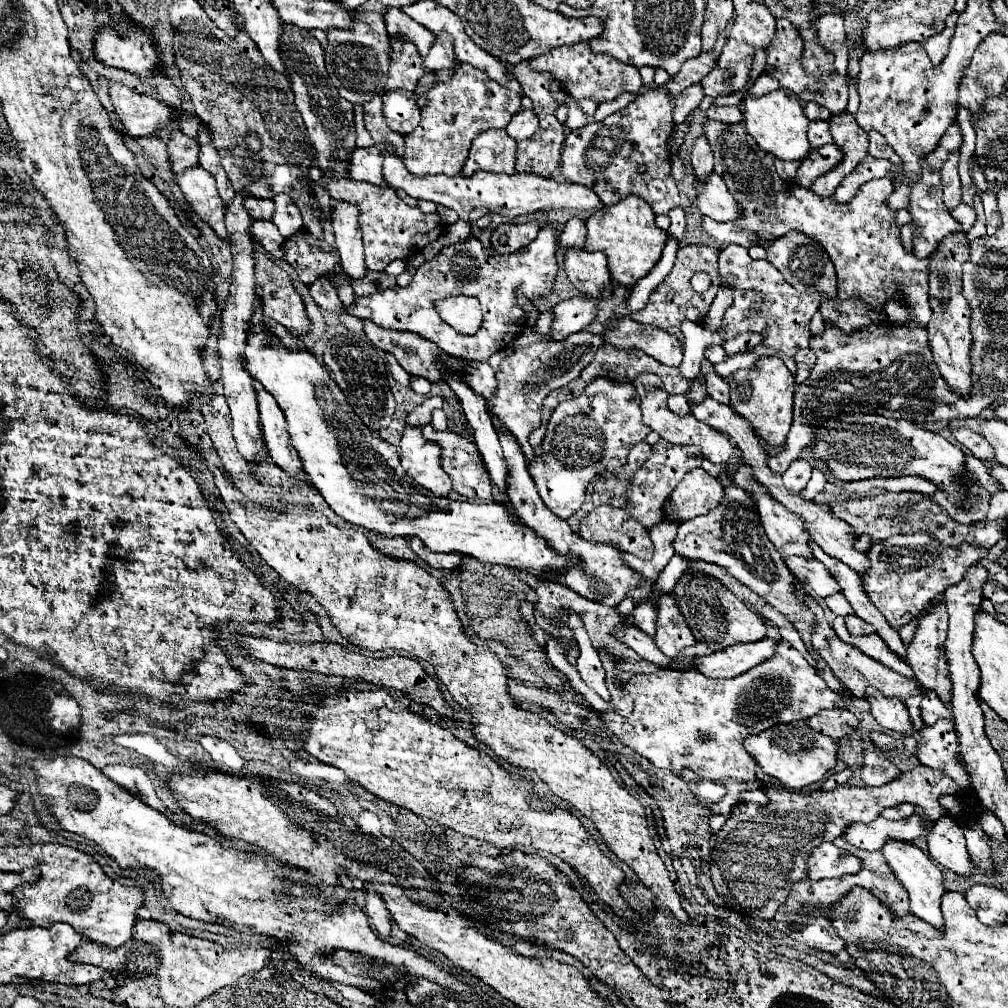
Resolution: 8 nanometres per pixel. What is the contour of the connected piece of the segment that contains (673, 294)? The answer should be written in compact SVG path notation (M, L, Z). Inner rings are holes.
M687 245L687 247L681 247L677 251L677 259L675 259L675 265L673 265L671 273L655 287L655 291L649 297L649 303L641 311L631 313L631 319L637 321L637 323L659 327L659 329L667 331L669 335L677 337L683 343L681 323L683 321L693 321L693 323L701 325L703 317L707 315L707 311L709 311L709 307L711 307L711 303L717 295L717 289L721 285L719 283L719 273L717 273L717 257L719 257L719 249L713 247L713 245ZM697 271L705 271L711 277L711 287L709 287L707 293L695 293L691 289L689 281Z

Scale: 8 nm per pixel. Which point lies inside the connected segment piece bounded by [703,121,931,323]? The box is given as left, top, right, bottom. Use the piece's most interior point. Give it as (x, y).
(861, 238)

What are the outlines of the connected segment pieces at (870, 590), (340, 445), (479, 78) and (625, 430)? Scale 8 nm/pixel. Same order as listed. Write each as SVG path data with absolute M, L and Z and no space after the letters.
M923 531L891 537L883 543L875 543L869 549L867 557L873 565L871 575L863 579L863 587L867 591L867 597L885 615L885 619L899 629L901 625L915 619L947 587L959 583L963 573L987 555L989 549L975 547L971 543L961 543L959 547L945 547L931 533Z
M249 321L249 327L247 327L247 347L245 347L245 353L243 353L243 365L245 365L245 369L249 371L249 375L251 375L253 379L257 379L257 381L275 397L275 401L279 403L279 407L281 407L281 411L283 411L283 415L285 415L285 419L287 419L287 433L291 435L291 443L293 443L293 447L297 449L299 457L303 459L303 469L305 469L309 481L311 481L313 487L323 495L323 499L327 501L327 505L329 505L339 517L343 517L347 523L357 525L357 527L363 527L363 529L371 531L371 533L377 533L377 535L381 535L381 537L409 537L409 535L417 535L417 537L421 537L421 541L425 543L425 547L431 549L431 551L435 551L435 553L461 553L461 555L469 555L469 557L473 557L473 559L477 559L477 561L481 561L481 563L493 563L493 565L523 569L523 571L529 571L529 573L533 573L533 575L539 575L539 577L545 577L545 579L547 579L547 577L557 579L557 577L561 575L561 581L563 581L563 571L567 569L567 557L563 557L563 555L559 555L557 551L549 549L549 547L545 545L545 541L539 539L531 527L525 527L525 525L515 523L515 517L511 517L511 515L505 511L503 505L499 505L499 503L467 503L467 501L439 499L439 497L431 495L427 489L419 487L419 485L403 471L403 467L401 467L401 463L399 463L397 447L395 447L395 445L389 445L389 443L383 441L377 433L367 431L367 427L363 427L363 423L359 423L359 417L355 415L355 411L353 411L351 405L347 403L343 391L337 387L337 383L331 379L331 375L329 375L329 371L325 369L325 365L319 363L313 353L309 353L309 351L305 351L305 349L289 349L285 343L281 343L281 339L279 339L277 335L269 337L269 335L263 331L261 325L253 325L253 323Z
M459 65L459 71L453 73L453 77L445 83L437 83L425 97L429 97L427 105L421 109L421 123L419 127L405 135L405 167L409 173L413 175L457 175L467 159L471 141L491 129L491 127L507 127L507 123L511 121L511 117L521 109L521 95L515 91L509 91L505 87L501 87L499 83L495 83L493 79L487 79L485 71L479 71L471 65Z
M599 377L585 387L583 395L561 403L547 425L543 457L535 457L529 473L543 503L561 519L569 519L585 501L585 489L595 475L613 471L627 461L633 445L643 441L651 429L641 421L637 391L631 383L615 383Z

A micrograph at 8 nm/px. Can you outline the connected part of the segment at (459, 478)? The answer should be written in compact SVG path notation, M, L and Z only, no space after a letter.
M419 425L427 441L441 447L441 465L453 481L453 491L467 499L489 499L491 483L477 447L453 431L433 431L431 425Z

